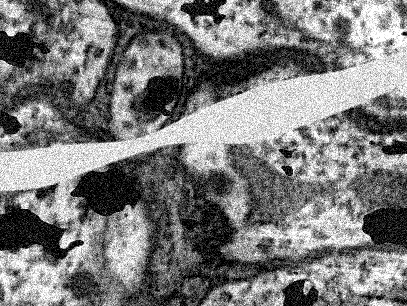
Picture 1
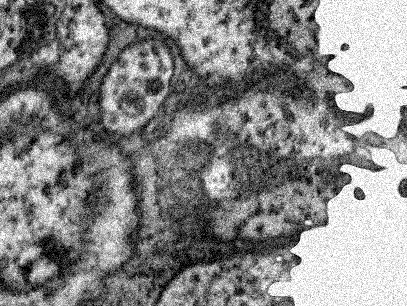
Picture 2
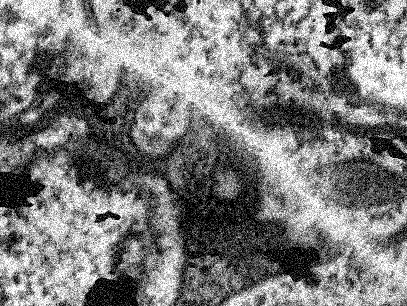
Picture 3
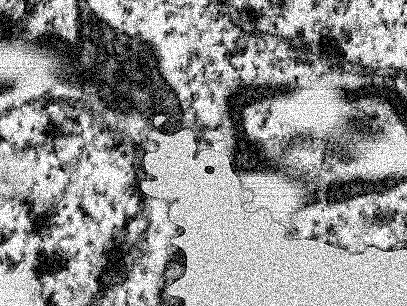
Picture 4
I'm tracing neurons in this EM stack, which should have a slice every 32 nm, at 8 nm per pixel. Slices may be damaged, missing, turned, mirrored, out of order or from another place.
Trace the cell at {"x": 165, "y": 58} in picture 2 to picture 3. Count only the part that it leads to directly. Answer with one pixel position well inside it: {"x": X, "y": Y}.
{"x": 162, "y": 119}

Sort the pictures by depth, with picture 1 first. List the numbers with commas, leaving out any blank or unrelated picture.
1, 2, 3, 4

